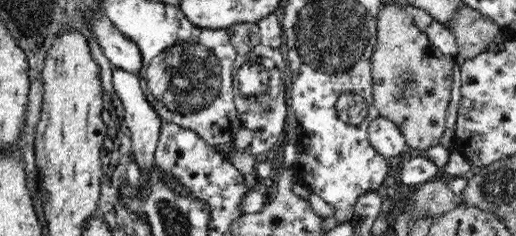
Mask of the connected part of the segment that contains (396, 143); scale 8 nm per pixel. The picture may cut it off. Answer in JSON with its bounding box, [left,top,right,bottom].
[368,116,406,160]

